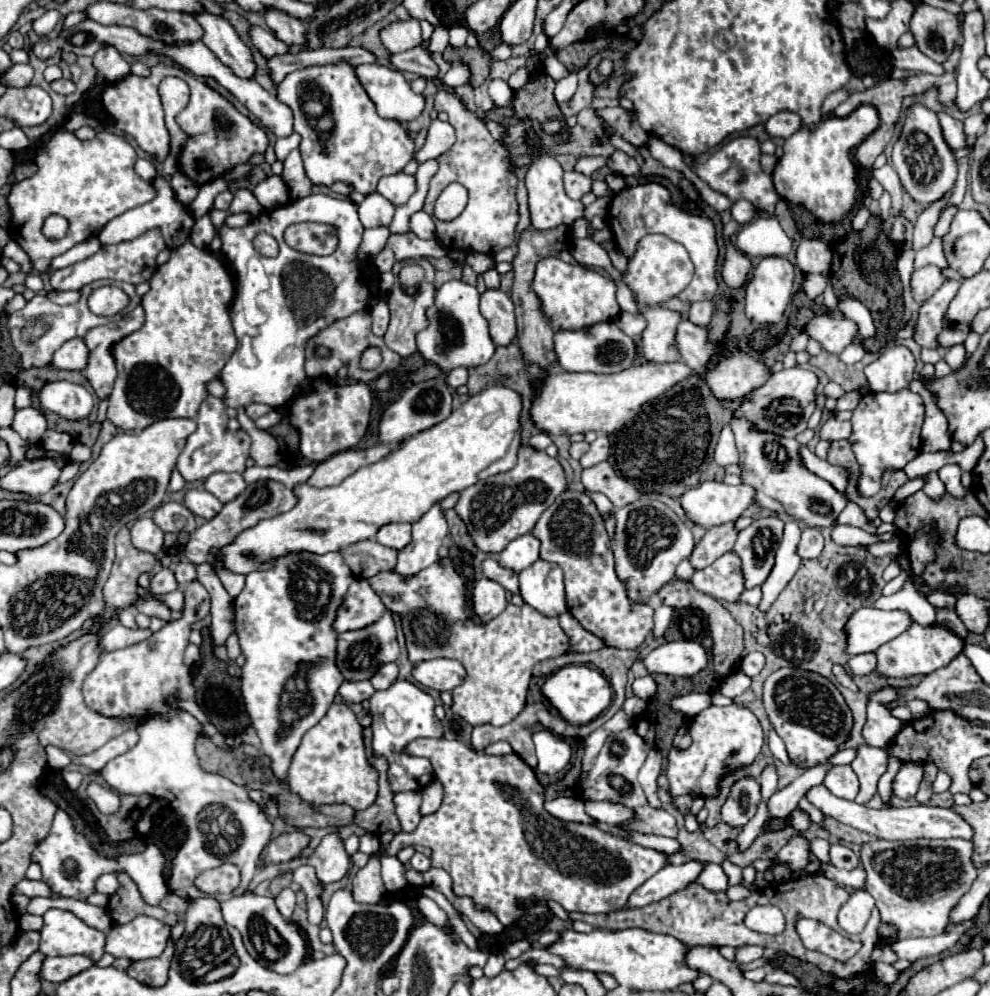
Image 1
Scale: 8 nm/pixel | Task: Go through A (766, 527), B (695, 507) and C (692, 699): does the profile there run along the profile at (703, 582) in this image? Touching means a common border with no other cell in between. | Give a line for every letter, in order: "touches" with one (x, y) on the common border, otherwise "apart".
A: touches (740, 568)
B: apart
C: apart

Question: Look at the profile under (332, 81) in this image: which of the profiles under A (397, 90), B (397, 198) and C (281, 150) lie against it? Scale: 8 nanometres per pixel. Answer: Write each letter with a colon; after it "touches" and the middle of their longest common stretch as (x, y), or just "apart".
A: touches (372, 101)
B: touches (386, 175)
C: touches (300, 137)

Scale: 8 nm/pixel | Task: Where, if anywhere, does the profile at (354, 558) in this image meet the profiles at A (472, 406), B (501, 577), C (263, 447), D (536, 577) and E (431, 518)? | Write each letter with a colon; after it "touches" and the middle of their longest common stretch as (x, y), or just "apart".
A: touches (356, 543)
B: apart
C: apart
D: apart
E: touches (396, 562)

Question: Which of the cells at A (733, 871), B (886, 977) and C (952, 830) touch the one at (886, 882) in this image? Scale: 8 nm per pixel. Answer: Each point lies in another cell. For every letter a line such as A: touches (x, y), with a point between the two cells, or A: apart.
A: apart
B: apart
C: touches (922, 838)

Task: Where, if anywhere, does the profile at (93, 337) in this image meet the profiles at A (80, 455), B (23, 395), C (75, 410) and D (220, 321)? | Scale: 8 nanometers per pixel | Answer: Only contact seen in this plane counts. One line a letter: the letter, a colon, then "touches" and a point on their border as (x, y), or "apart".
A: apart
B: apart
C: touches (93, 394)
D: touches (120, 339)

